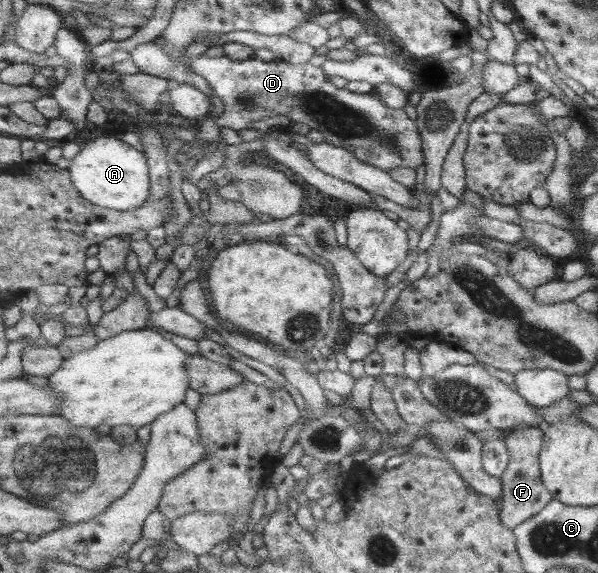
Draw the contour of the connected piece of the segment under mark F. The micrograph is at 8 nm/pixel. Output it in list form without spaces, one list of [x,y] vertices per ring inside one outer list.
[[[522,426],[506,434],[504,439],[510,454],[507,467],[500,477],[502,508],[498,516],[500,522],[511,530],[532,515],[537,515],[552,500],[550,491],[543,485],[539,467],[543,435],[539,427]]]

